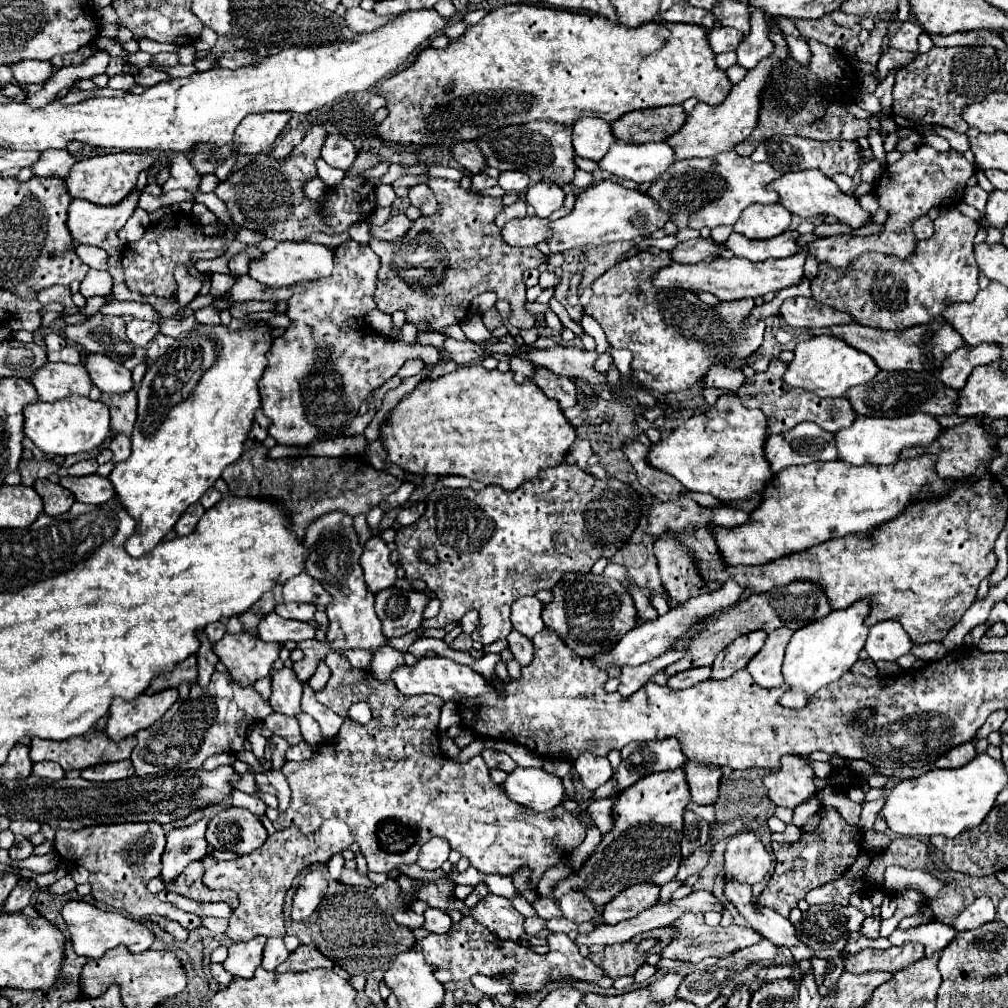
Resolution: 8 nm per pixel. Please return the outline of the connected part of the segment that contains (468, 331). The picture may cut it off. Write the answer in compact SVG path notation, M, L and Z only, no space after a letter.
M471 315L471 319L467 319L465 323L461 323L459 327L467 335L467 339L475 341L475 343L485 343L491 337L491 331L485 329L485 325L483 325L483 321L481 321L479 315Z

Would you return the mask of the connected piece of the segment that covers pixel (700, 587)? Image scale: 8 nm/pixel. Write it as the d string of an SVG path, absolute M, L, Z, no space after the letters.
M669 533L655 541L655 557L659 561L659 573L663 587L675 603L685 603L701 593L717 591L721 585L715 581L703 581L695 567L693 555L681 543L677 543Z

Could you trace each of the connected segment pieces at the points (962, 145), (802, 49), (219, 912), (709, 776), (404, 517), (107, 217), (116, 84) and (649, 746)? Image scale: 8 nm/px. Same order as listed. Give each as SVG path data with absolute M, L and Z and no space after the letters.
M935 127L935 131L949 141L951 149L955 149L959 153L963 153L963 151L969 149L969 137L965 133L955 133L955 131L947 129L947 127Z
M787 37L787 43L789 43L791 57L797 59L797 63L801 63L801 67L809 67L809 57L811 57L809 45L805 41L795 39L795 37Z
M159 891L155 893L157 899L161 901L169 901L173 905L177 905L179 909L183 911L189 911L189 913L195 913L199 917L219 917L219 919L229 919L231 915L231 907L227 903L197 903L197 901L191 901L191 899L185 899L181 895L173 895L169 891Z
M701 763L683 765L685 779L691 791L691 801L697 805L713 805L717 801L717 789L721 779L721 769L717 765L707 767Z
M417 503L417 505L413 505L413 507L405 507L405 509L399 511L397 521L399 521L401 525L413 525L415 521L419 521L419 517L423 515L423 511L425 511L425 505L423 505L423 503Z
M133 189L121 203L113 205L113 207L101 207L95 203L87 203L85 199L73 199L69 205L69 219L67 219L67 227L73 235L73 239L77 243L87 243L87 245L97 245L101 249L105 249L109 255L121 255L123 251L123 243L117 237L117 231L127 223L127 219L133 215L137 203L139 203L141 191Z
M115 75L115 77L111 77L109 79L109 87L111 89L123 89L123 91L127 91L129 87L133 87L135 85L135 81L133 81L133 75Z
M655 739L649 743L629 743L621 749L621 765L613 777L619 779L619 789L633 785L645 775L679 769L687 761L679 739Z

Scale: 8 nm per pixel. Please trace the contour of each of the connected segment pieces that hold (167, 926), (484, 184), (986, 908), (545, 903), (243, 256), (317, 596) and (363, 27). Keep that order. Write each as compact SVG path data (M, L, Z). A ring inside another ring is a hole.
M153 915L151 921L157 923L161 929L165 929L169 935L173 935L177 941L185 941L185 939L187 939L187 931L185 931L179 923L169 921L169 919L165 919L165 917L157 917L157 915Z
M483 173L481 175L473 175L471 181L473 181L473 187L471 187L473 193L479 193L483 189L489 189L489 187L495 187L497 185L497 179L493 179L489 175L483 175Z
M977 897L971 905L967 905L961 915L953 921L953 927L957 931L969 931L975 929L987 921L995 919L995 907L989 897Z
M541 897L537 903L533 903L533 907L535 907L537 915L543 919L561 919L563 917L557 901L553 901L549 897Z
M249 245L245 253L239 253L239 255L231 257L231 261L229 261L229 275L231 275L231 277L241 277L241 275L249 273L249 263L251 263L253 259L259 259L261 255L263 255L263 253L261 253L257 247Z
M301 573L283 585L283 599L285 599L285 603L303 601L303 603L313 603L313 605L327 605L329 593L323 591L323 587L321 587L321 583L317 583L317 579L313 579L307 573Z
M351 7L345 13L345 23L351 31L355 33L363 33L363 31L371 31L377 29L381 25L385 25L389 19L393 19L393 15L389 17L379 17L373 11L363 11L361 7Z

